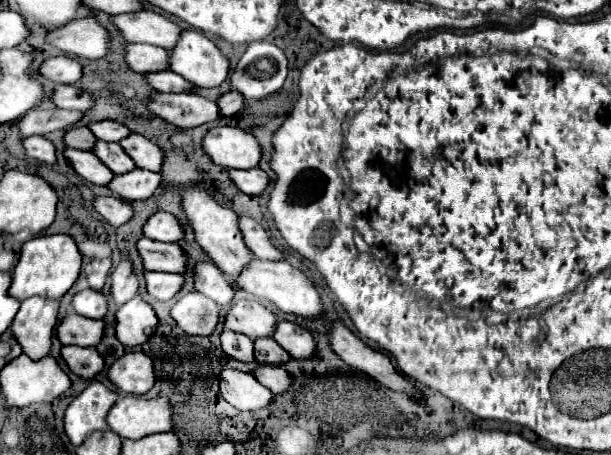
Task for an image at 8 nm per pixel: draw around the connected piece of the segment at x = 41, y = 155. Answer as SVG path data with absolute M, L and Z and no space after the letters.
M29 136L29 138L23 140L23 146L25 146L27 156L31 156L35 160L49 162L49 164L57 162L57 148L55 148L55 144L51 140L43 138L43 136Z

